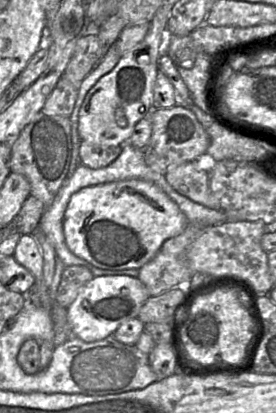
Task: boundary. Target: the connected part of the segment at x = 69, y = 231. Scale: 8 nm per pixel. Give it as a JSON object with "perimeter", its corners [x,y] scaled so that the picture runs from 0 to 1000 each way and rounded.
{"perimeter":[[[467,433],[308,453],[254,479],[228,533],[236,586],[279,622],[377,654],[507,651],[591,588],[656,567],[685,538],[565,446]]]}

